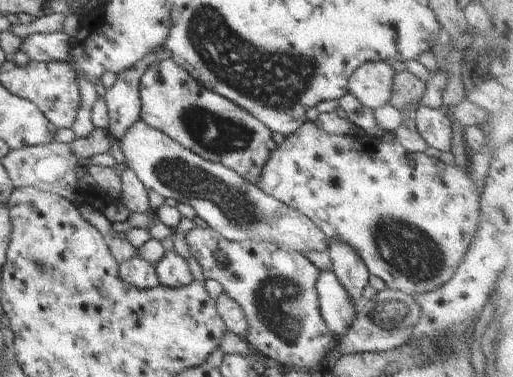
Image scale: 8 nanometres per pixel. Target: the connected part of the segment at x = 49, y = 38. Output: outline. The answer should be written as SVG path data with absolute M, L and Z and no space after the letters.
M60 32L35 33L21 40L21 51L36 62L66 62L72 52L72 39Z

